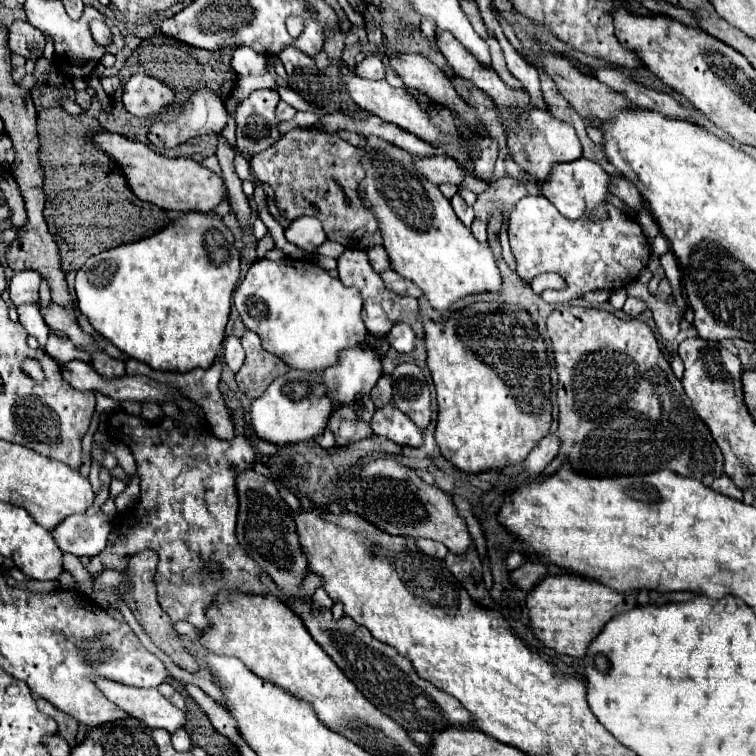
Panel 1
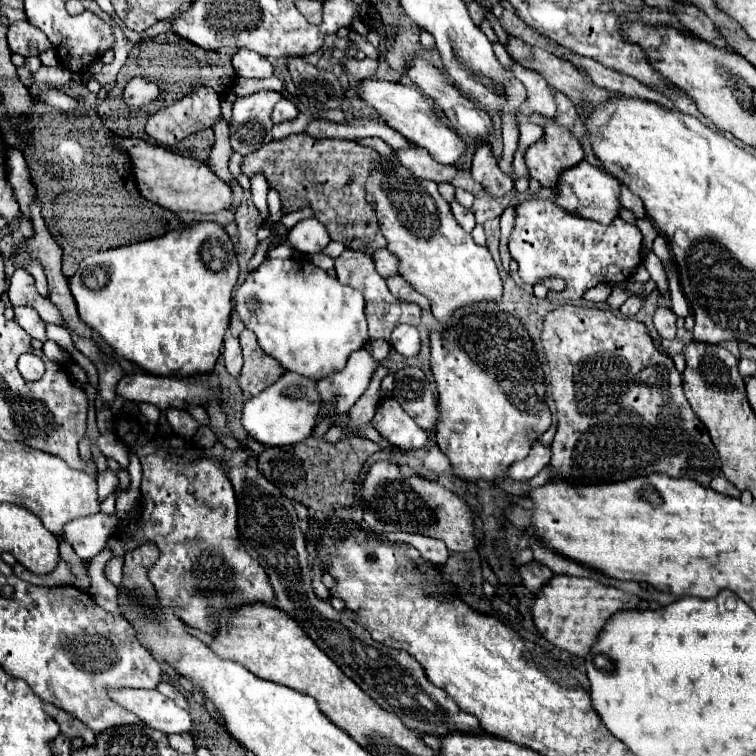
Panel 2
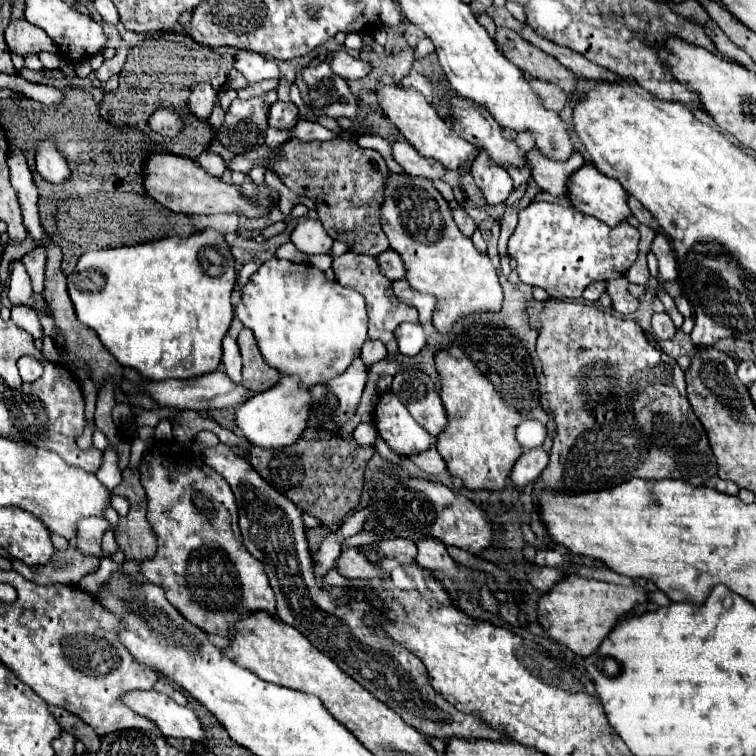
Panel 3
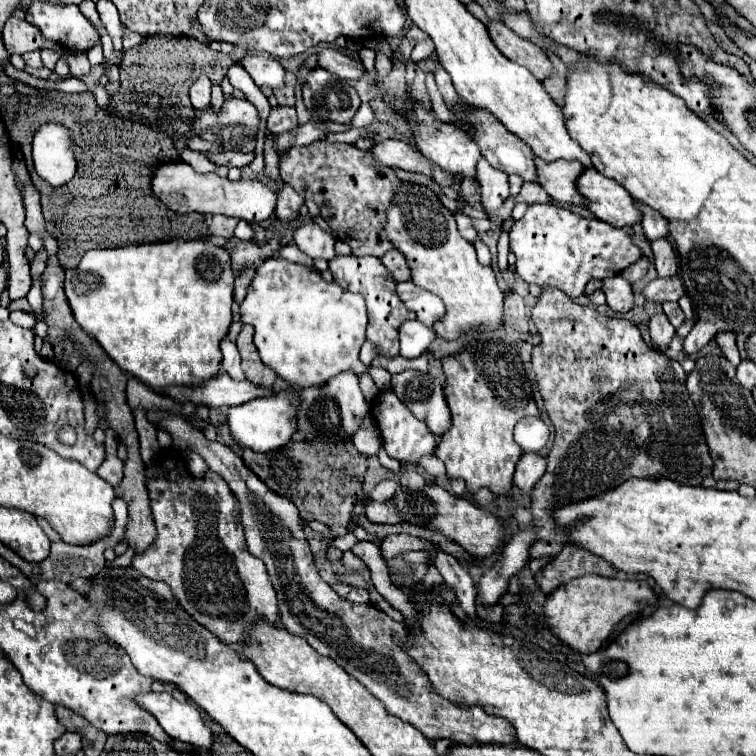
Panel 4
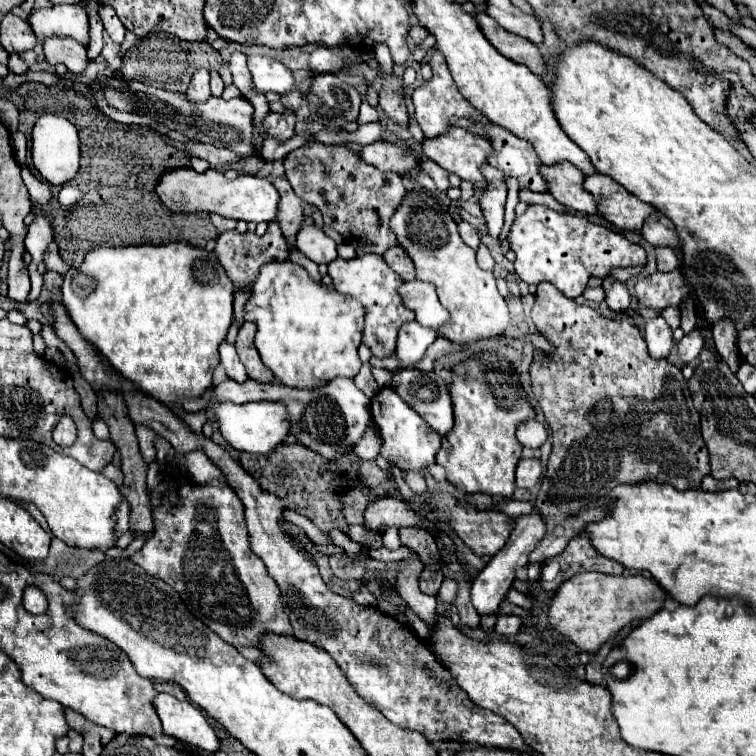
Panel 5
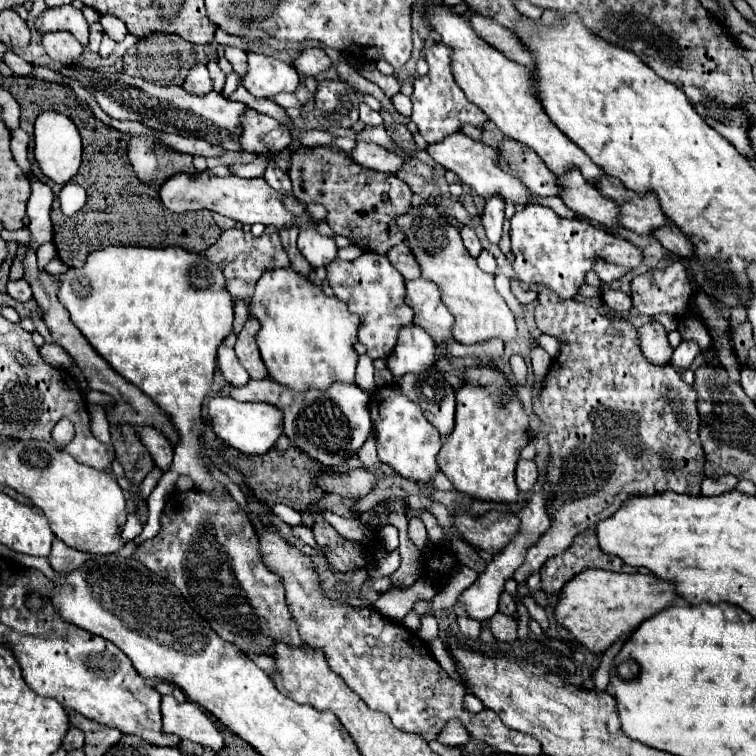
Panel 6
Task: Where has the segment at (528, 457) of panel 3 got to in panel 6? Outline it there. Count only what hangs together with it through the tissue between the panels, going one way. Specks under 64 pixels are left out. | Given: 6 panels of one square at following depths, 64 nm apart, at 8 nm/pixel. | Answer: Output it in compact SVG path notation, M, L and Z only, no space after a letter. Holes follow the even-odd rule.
M518 460L518 466L516 466L516 484L518 484L518 490L522 492L528 492L538 480L538 468L536 468L536 462L534 460Z

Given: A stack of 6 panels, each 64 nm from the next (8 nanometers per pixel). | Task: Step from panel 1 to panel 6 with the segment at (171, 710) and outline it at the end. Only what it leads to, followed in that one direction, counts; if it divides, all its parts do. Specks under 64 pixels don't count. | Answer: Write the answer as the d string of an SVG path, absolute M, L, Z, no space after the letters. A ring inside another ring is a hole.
M162 696L160 712L164 722L164 732L176 734L182 740L192 740L204 748L220 750L224 746L224 738L214 726L214 722L200 710L194 702L176 702L174 696Z

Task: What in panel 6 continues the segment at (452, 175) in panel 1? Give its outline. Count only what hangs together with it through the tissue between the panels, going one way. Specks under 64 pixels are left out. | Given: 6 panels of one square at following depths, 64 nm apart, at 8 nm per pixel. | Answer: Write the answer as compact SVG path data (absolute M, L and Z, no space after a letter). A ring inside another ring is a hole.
M360 142L348 156L360 166L366 166L378 172L398 172L404 164L404 158L400 158L396 152L390 152L370 142Z

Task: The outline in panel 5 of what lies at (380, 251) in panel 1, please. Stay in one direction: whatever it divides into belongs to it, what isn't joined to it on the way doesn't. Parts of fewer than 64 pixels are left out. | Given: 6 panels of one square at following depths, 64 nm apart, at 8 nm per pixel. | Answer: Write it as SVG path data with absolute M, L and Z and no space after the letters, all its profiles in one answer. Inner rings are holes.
M394 246L388 252L384 252L384 260L404 282L410 282L416 278L416 268L414 268L410 256L400 246Z

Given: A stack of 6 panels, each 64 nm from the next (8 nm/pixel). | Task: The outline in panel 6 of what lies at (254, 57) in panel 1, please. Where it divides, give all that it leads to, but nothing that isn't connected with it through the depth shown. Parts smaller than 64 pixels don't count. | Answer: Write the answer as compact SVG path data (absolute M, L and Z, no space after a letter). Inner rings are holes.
M248 54L248 72L242 86L256 98L270 98L280 92L294 92L298 88L298 72L278 58L264 54Z

